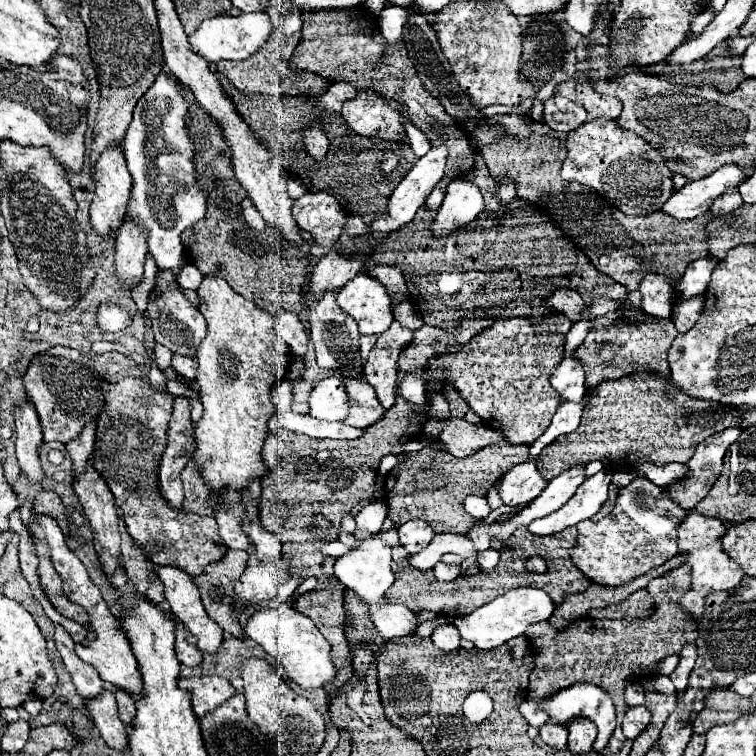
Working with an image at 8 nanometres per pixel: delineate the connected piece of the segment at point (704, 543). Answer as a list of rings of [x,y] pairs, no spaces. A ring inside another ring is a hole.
[[[691,510],[685,520],[681,522],[679,526],[679,552],[681,554],[689,554],[689,560],[687,564],[691,566],[691,588],[689,592],[683,594],[681,598],[681,606],[695,618],[699,620],[701,614],[703,614],[703,598],[705,594],[709,594],[711,590],[731,590],[731,588],[737,588],[739,582],[743,580],[745,572],[727,556],[723,554],[721,550],[721,538],[725,534],[725,530],[731,526],[731,522],[723,522],[723,520],[717,520],[717,518],[707,518],[707,516],[701,516],[699,512]]]

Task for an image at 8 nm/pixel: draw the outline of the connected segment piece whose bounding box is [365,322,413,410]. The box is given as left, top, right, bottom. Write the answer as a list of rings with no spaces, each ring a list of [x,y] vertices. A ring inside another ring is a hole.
[[[393,322],[391,328],[377,338],[365,362],[365,378],[375,388],[377,398],[385,410],[389,410],[395,404],[397,358],[401,354],[401,348],[407,346],[411,338],[413,332],[409,328]]]

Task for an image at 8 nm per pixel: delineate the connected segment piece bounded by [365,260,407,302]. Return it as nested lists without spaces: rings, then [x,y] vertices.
[[[365,260],[365,272],[369,276],[377,278],[385,286],[385,290],[389,292],[393,302],[407,300],[407,286],[405,286],[403,274],[399,272],[397,266],[377,266],[377,264]]]

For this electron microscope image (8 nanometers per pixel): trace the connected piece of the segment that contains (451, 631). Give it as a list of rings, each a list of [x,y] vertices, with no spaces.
[[[443,624],[443,626],[437,626],[431,634],[431,642],[443,650],[443,652],[451,652],[455,648],[459,648],[459,630],[453,626],[453,624]]]

